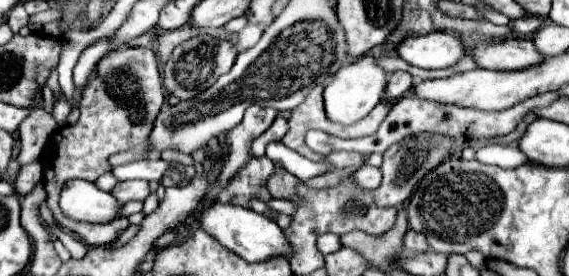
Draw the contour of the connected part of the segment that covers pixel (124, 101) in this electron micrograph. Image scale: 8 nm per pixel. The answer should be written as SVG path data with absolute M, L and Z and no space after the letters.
M125 46L105 54L97 66L95 76L81 92L79 108L81 116L75 126L59 128L47 142L41 164L45 168L45 188L47 188L47 208L53 212L53 218L61 228L67 228L81 236L81 240L89 246L111 246L119 234L129 225L125 217L116 219L115 222L96 224L75 222L67 216L61 216L59 210L59 192L69 178L83 178L95 182L103 172L109 172L109 156L115 152L123 152L143 144L149 138L153 128L153 120L165 102L163 94L163 80L159 74L159 60L153 48L143 46Z

